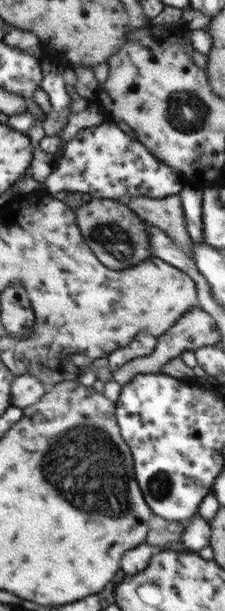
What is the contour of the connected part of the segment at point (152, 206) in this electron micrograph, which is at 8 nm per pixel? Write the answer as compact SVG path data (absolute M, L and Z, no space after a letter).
M175 195L164 198L150 197L121 197L115 199L125 204L129 211L136 215L136 219L143 220L158 227L172 244L192 259L192 241L186 232L180 197Z

